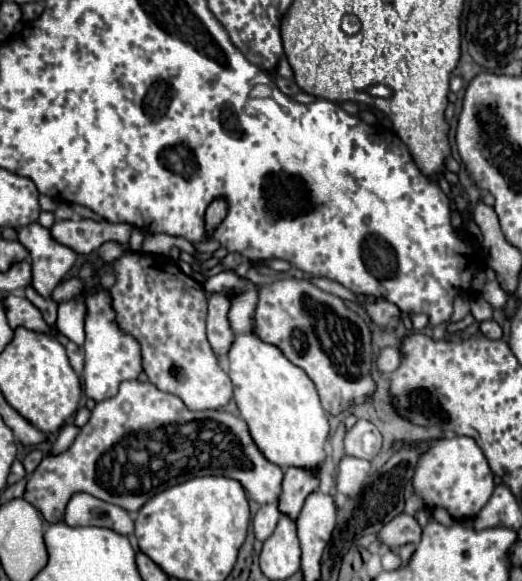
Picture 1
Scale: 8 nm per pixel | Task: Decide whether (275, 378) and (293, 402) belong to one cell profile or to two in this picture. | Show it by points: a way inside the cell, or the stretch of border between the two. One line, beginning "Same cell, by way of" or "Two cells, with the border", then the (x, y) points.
Same cell, by way of (281, 389)

